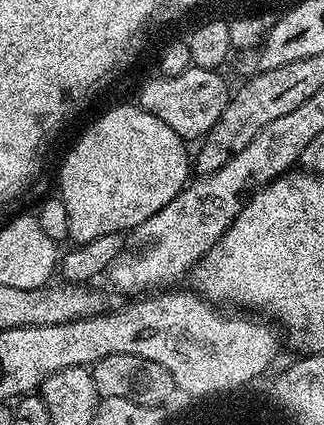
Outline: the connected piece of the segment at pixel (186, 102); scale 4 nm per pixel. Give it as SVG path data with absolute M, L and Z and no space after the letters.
M196 67L183 71L175 78L154 75L141 89L140 108L155 115L155 119L163 119L163 123L167 123L167 127L171 127L171 131L178 133L186 142L204 139L211 127L219 123L219 115L223 115L231 96L231 85L229 89L221 75L215 69Z

